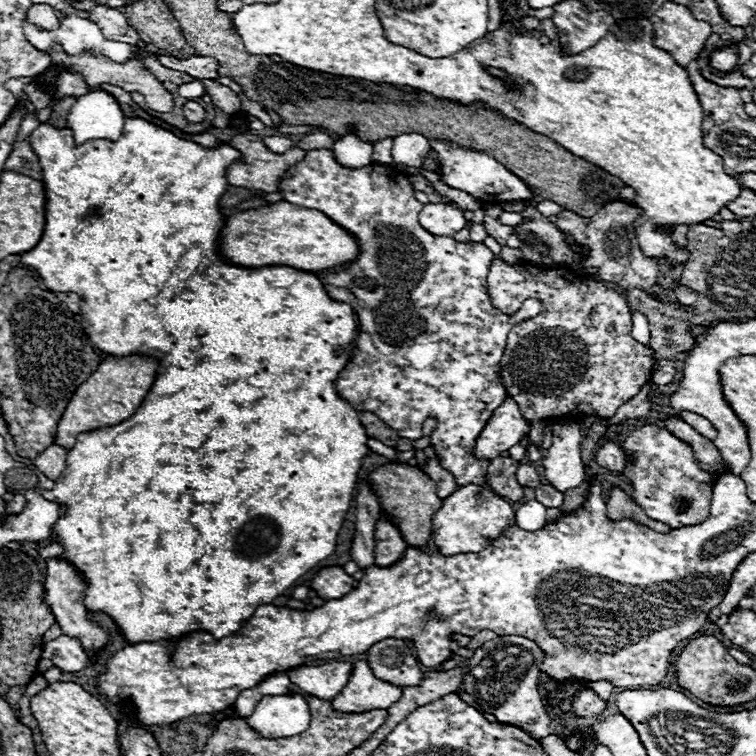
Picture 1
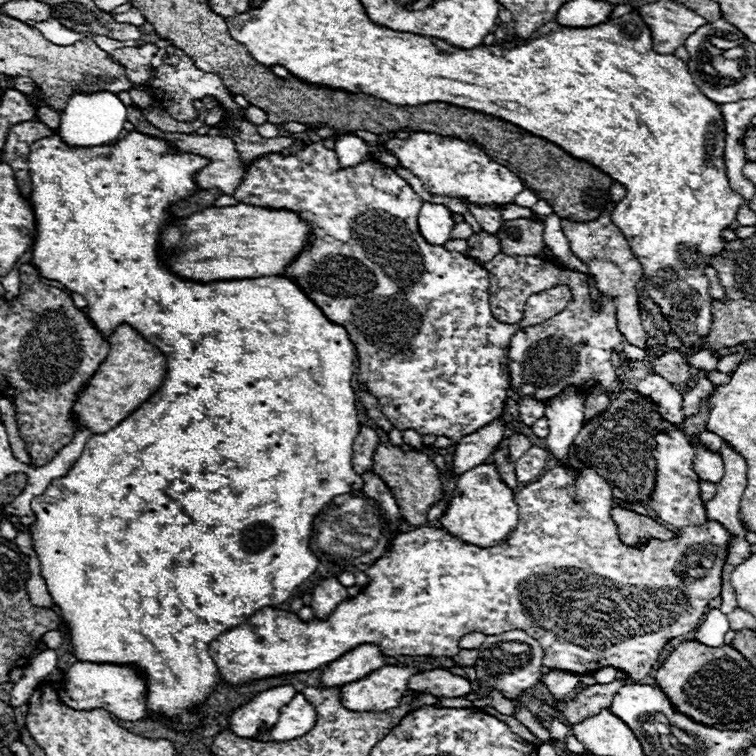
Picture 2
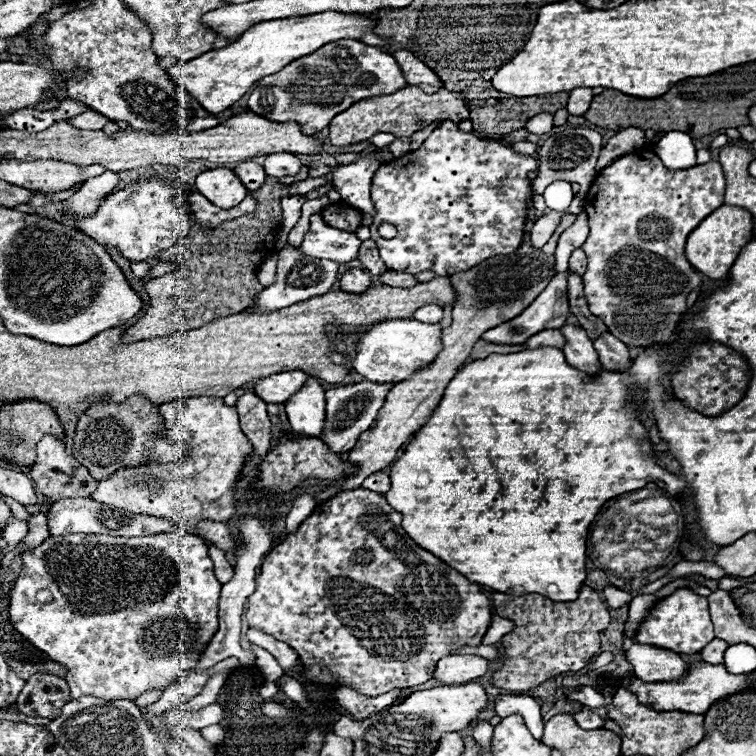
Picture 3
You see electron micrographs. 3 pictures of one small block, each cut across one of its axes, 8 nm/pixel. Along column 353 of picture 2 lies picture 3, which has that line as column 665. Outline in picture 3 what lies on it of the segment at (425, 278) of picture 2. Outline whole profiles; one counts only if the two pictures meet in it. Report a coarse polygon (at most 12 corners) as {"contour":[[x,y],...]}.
{"contour":[[642,148],[594,178],[582,276],[624,344],[674,342],[702,296],[688,232],[724,204],[714,160]]}

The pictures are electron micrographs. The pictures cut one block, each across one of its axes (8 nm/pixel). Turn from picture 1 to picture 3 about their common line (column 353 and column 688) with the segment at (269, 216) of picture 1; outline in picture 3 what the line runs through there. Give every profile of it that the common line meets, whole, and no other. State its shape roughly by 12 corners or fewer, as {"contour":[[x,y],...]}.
{"contour":[[720,206],[686,240],[686,258],[724,280],[752,238],[752,214]]}

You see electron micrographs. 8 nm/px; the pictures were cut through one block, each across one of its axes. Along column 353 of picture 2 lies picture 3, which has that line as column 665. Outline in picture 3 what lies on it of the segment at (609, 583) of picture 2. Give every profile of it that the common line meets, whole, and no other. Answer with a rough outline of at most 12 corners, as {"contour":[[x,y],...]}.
{"contour":[[692,590],[662,598],[638,644],[698,654],[714,640],[708,598]]}

